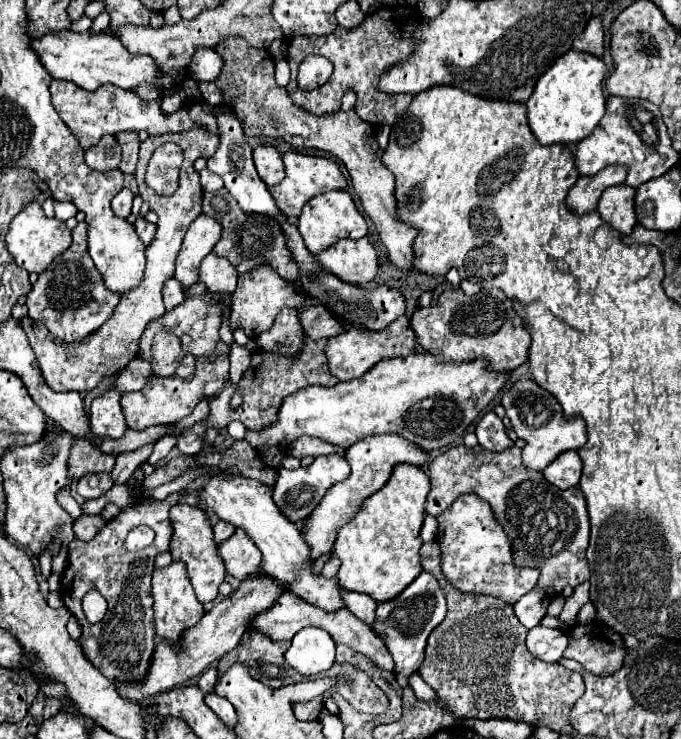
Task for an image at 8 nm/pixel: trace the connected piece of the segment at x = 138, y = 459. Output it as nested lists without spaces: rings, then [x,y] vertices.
[[[154,443],[147,444],[147,446],[143,446],[143,448],[137,448],[135,452],[119,454],[119,456],[117,456],[117,464],[115,464],[113,472],[111,472],[113,482],[115,482],[115,484],[127,484],[129,478],[131,478],[131,474],[137,470],[137,466],[151,456],[154,445]]]

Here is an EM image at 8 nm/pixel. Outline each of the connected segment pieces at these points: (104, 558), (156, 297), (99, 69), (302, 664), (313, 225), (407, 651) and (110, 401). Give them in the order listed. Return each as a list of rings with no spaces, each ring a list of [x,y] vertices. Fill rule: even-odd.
[[[169,494],[165,500],[141,498],[135,504],[123,508],[117,518],[105,524],[105,528],[89,542],[73,540],[69,544],[69,564],[61,580],[61,598],[71,614],[79,620],[83,634],[81,644],[85,658],[109,680],[139,680],[147,674],[147,664],[155,648],[155,612],[151,598],[151,576],[155,556],[169,548],[173,526],[169,518],[171,506],[179,502],[179,494]],[[147,524],[155,532],[155,542],[139,552],[125,548],[125,536],[131,528]],[[89,590],[97,590],[107,598],[109,610],[97,624],[87,622],[81,602]]]
[[[195,124],[187,132],[151,136],[145,142],[141,142],[139,164],[137,166],[147,166],[153,150],[159,148],[161,144],[165,144],[165,142],[179,144],[185,158],[183,158],[181,176],[179,176],[179,188],[171,196],[159,196],[145,182],[139,182],[141,198],[145,198],[151,204],[151,210],[155,210],[159,214],[155,238],[145,250],[147,266],[145,266],[141,284],[121,296],[121,302],[119,302],[119,308],[115,310],[115,316],[111,316],[111,320],[107,320],[107,324],[103,324],[103,328],[99,328],[99,332],[93,332],[91,336],[87,336],[87,340],[77,340],[75,344],[63,344],[61,340],[55,340],[55,336],[51,336],[51,332],[47,332],[47,326],[43,322],[31,320],[29,316],[23,318],[23,330],[25,330],[25,334],[27,334],[29,342],[31,342],[31,348],[35,350],[41,374],[43,374],[47,386],[51,390],[55,390],[55,392],[75,390],[75,392],[81,392],[81,394],[89,394],[103,378],[117,374],[119,368],[123,368],[123,364],[127,364],[129,360],[133,360],[137,356],[139,340],[141,340],[147,324],[165,314],[163,294],[161,294],[163,286],[165,286],[165,282],[169,278],[173,278],[175,256],[179,254],[181,240],[183,240],[187,228],[201,214],[203,188],[199,184],[199,174],[195,172],[193,162],[197,158],[209,158],[211,154],[215,154],[217,144],[219,144],[219,136],[207,132],[199,124]]]
[[[63,30],[63,32],[51,32],[47,36],[41,36],[39,40],[31,40],[31,50],[39,56],[43,68],[51,74],[55,80],[69,80],[77,84],[83,90],[97,90],[103,84],[113,84],[125,90],[135,88],[135,84],[147,82],[155,84],[159,88],[173,88],[175,82],[169,76],[163,76],[155,68],[155,60],[149,56],[135,56],[127,52],[121,44],[121,40],[113,34],[91,34],[91,32],[73,32],[73,30]]]
[[[303,628],[295,634],[291,648],[285,652],[285,660],[299,674],[323,674],[335,662],[335,642],[331,640],[329,632],[319,628]]]
[[[339,190],[339,192],[327,192],[327,194],[319,194],[319,196],[311,198],[303,206],[297,230],[303,236],[307,250],[313,256],[317,256],[319,252],[327,250],[329,246],[333,246],[335,242],[339,242],[343,238],[353,238],[353,240],[363,238],[367,234],[367,222],[361,216],[361,212],[355,208],[351,196],[345,190]]]
[[[421,572],[395,600],[387,604],[377,604],[377,620],[375,630],[389,648],[389,654],[395,660],[395,676],[399,684],[409,686],[409,678],[419,670],[425,658],[425,646],[431,630],[443,622],[447,614],[447,602],[437,578],[429,572]]]
[[[109,388],[99,398],[93,400],[91,416],[89,416],[89,426],[93,436],[121,438],[125,434],[127,424],[123,420],[119,398],[121,398],[119,392]]]

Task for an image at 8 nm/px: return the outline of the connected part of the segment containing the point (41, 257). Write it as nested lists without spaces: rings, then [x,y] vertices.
[[[35,202],[35,204],[27,204],[27,208],[23,208],[23,212],[15,216],[15,222],[11,222],[11,228],[7,230],[5,242],[7,242],[7,250],[21,268],[25,268],[27,272],[41,274],[43,270],[49,268],[49,264],[57,256],[61,256],[71,246],[73,240],[71,240],[71,230],[65,226],[65,222],[57,218],[47,218],[43,214],[41,204]]]

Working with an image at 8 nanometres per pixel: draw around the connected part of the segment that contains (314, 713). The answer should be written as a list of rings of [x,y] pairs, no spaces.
[[[317,700],[317,704],[301,704],[301,708],[297,710],[297,718],[299,720],[317,720],[321,710],[323,710],[321,700]]]

